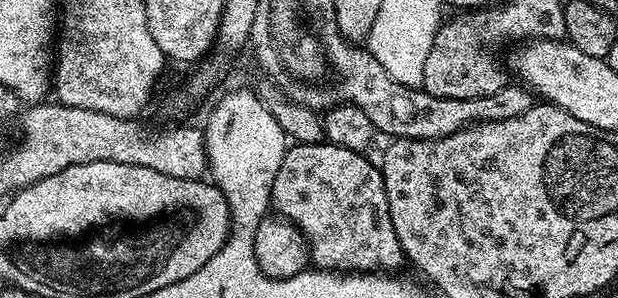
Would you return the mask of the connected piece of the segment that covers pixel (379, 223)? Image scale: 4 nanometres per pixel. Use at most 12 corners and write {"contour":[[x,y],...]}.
{"contour":[[290,146],[271,207],[314,268],[393,273],[403,252],[381,168]]}

